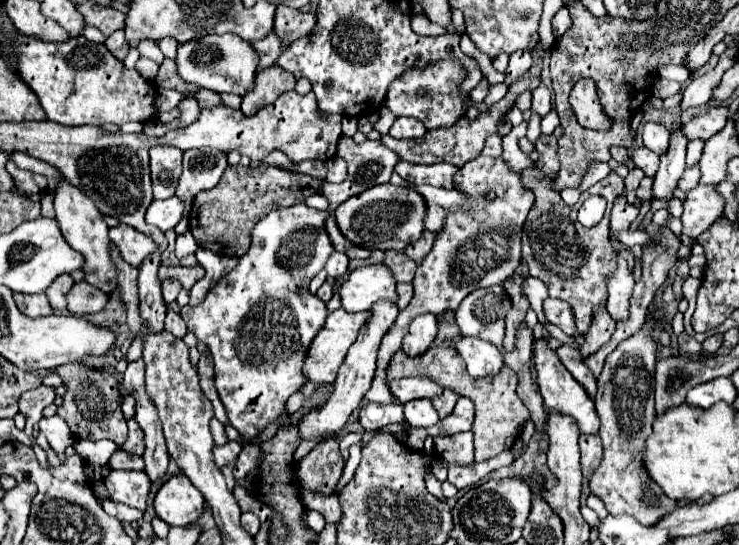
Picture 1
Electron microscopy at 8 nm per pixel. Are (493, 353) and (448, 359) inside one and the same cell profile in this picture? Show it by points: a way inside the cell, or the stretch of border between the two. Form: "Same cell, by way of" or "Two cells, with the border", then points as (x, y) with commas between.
Two cells, with the border (452, 346), (466, 362), (467, 372), (475, 378), (498, 374), (503, 362)

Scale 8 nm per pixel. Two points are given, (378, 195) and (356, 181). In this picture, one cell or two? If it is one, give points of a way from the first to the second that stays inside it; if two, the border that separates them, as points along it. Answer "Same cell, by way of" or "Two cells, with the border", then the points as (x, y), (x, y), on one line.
Two cells, with the border (333, 214), (346, 199), (358, 196), (366, 191), (366, 189), (374, 187), (374, 185), (389, 182)

